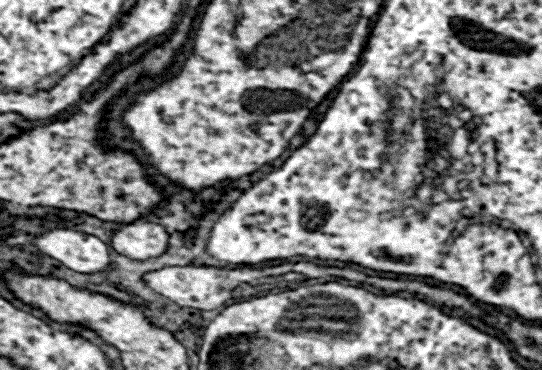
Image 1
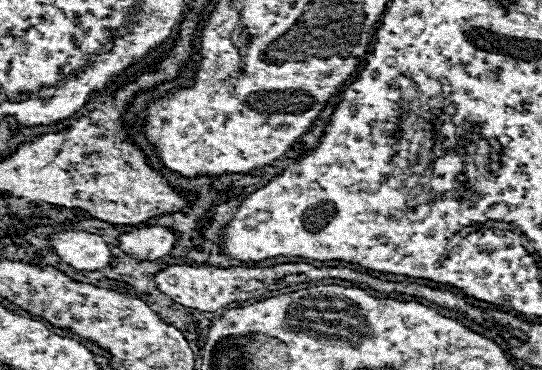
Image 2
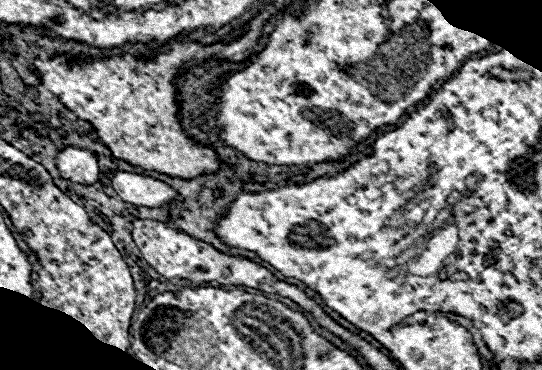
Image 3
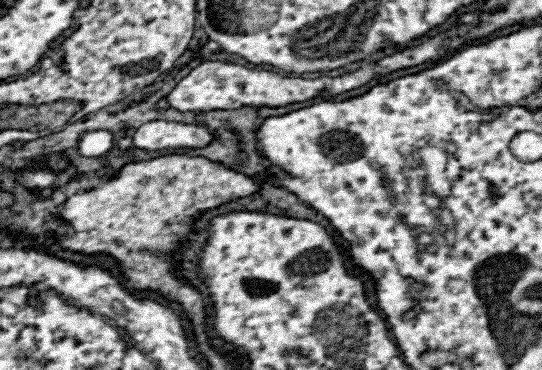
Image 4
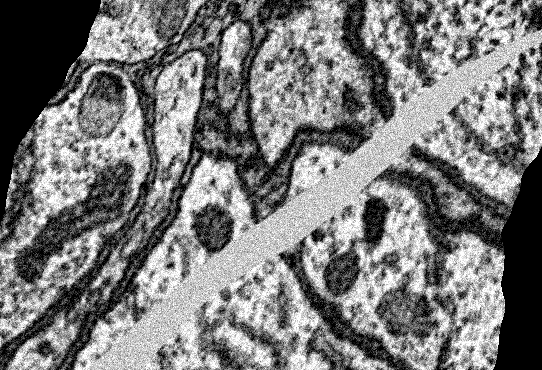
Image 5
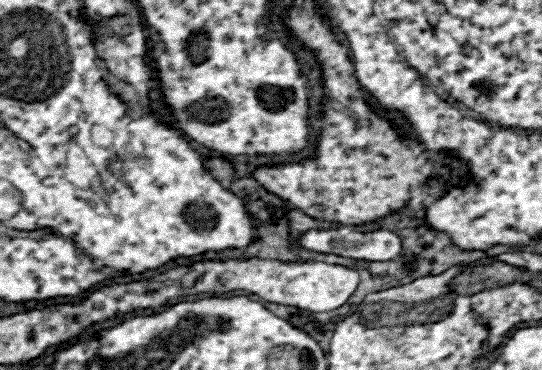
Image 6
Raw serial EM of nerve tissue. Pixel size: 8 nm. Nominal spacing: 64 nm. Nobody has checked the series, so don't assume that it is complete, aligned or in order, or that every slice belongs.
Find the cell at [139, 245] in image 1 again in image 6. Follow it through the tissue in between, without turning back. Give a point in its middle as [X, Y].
[378, 246]

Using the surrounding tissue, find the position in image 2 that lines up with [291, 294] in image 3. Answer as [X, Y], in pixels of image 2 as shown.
[335, 276]

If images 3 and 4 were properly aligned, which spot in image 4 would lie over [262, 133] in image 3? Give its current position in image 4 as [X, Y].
[234, 234]

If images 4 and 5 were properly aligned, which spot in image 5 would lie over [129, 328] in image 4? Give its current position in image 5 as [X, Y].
[426, 74]

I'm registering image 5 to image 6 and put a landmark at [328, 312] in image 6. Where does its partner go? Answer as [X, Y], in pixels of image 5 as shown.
[157, 79]

